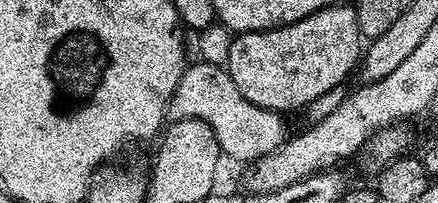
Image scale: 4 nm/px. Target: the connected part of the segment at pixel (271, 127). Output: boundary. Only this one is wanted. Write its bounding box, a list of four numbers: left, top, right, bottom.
[168,62,290,162]

